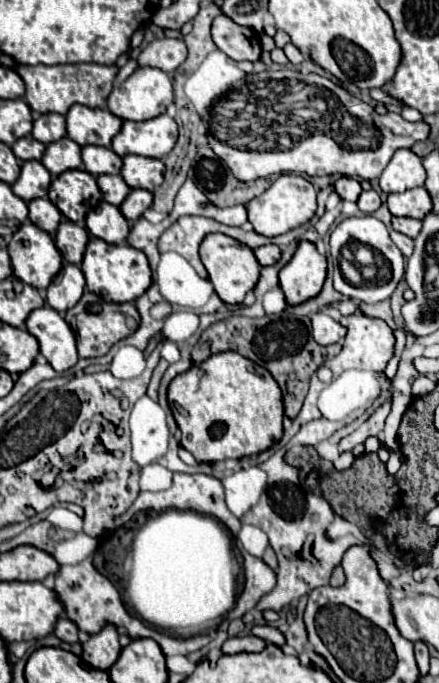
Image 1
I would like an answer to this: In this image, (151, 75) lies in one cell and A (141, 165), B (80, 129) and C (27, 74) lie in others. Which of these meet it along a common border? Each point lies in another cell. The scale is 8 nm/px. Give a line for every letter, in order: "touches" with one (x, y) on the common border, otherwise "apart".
A: apart
B: touches (113, 113)
C: touches (109, 94)

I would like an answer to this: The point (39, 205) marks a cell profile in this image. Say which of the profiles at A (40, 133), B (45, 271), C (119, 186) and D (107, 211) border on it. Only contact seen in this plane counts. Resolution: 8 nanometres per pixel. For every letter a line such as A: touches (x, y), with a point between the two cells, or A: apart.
A: apart
B: touches (45, 231)
C: apart
D: apart

